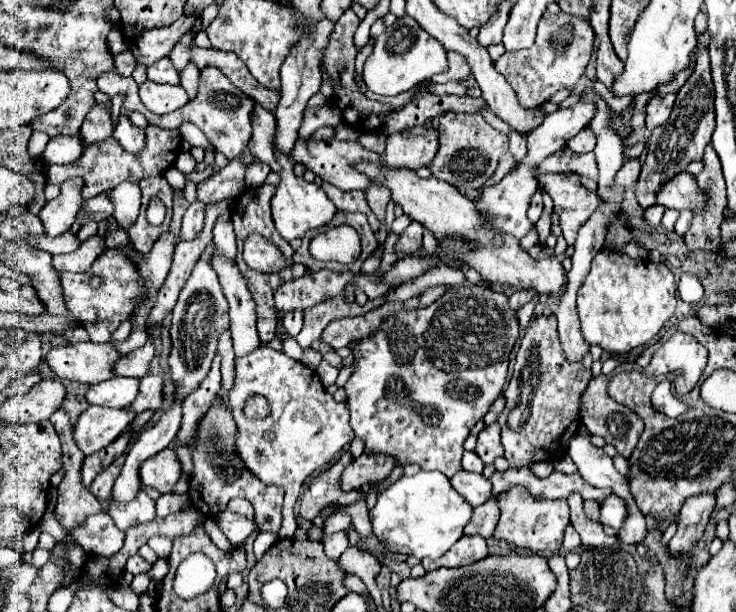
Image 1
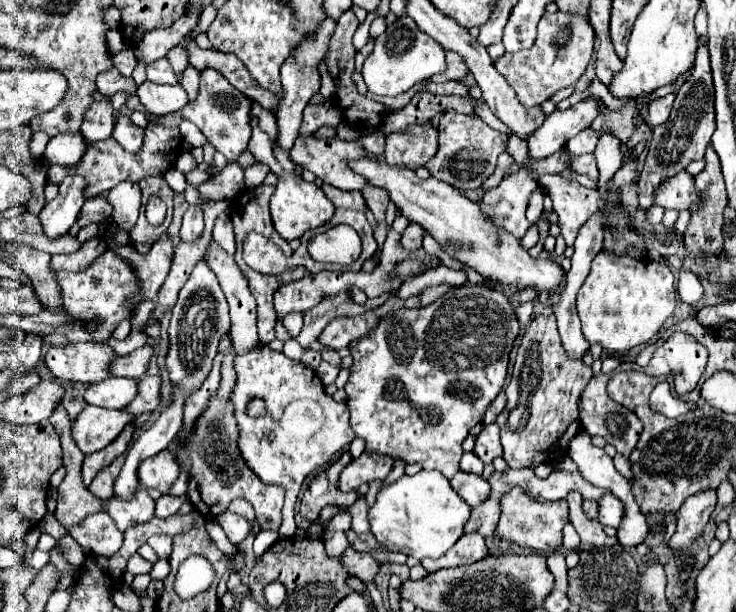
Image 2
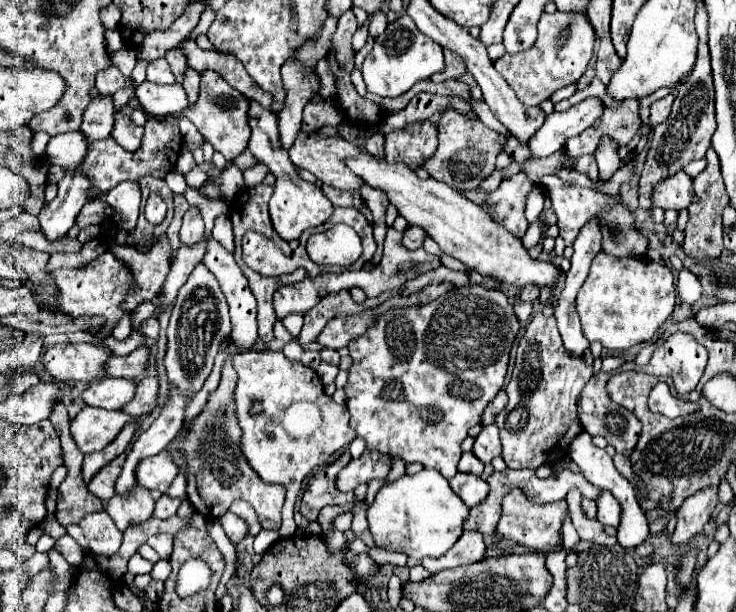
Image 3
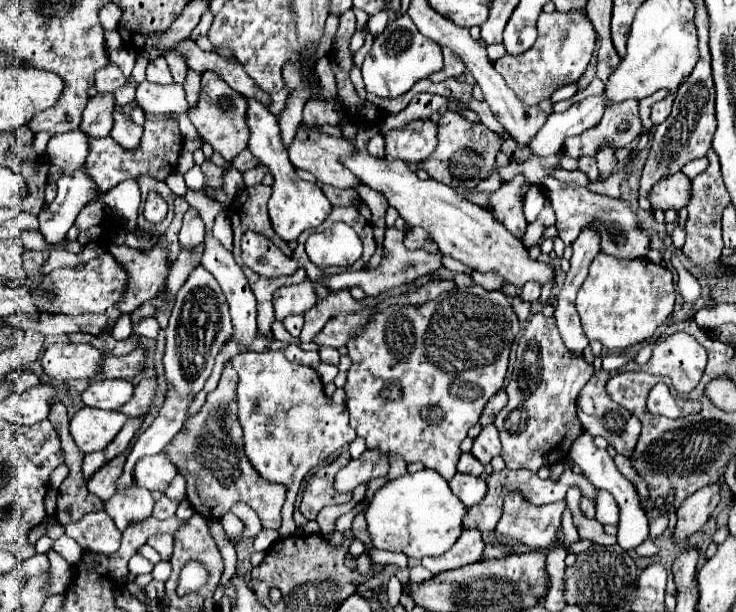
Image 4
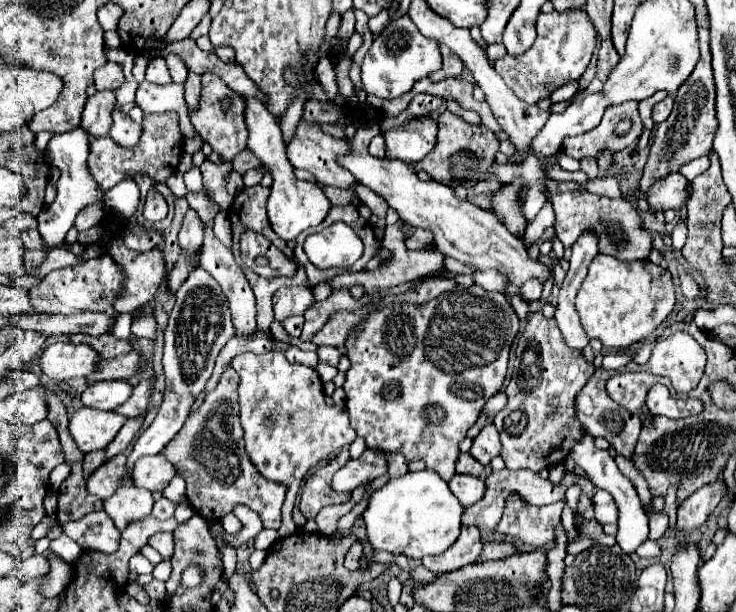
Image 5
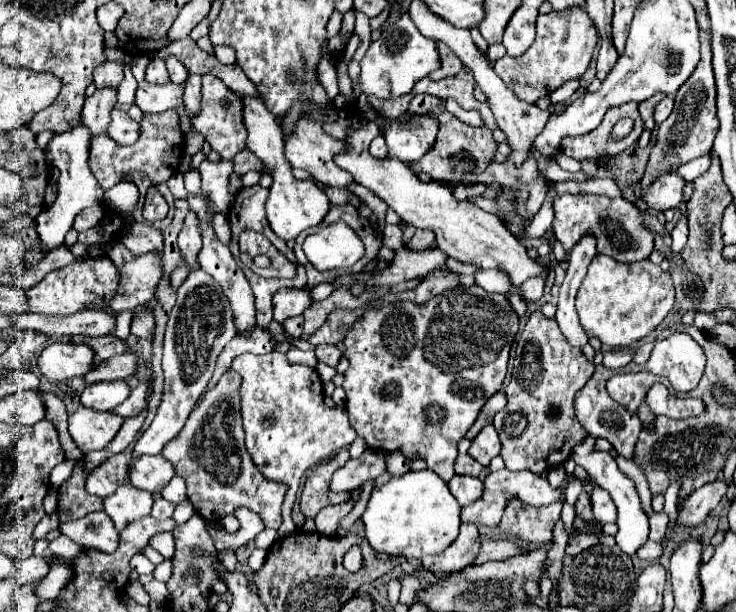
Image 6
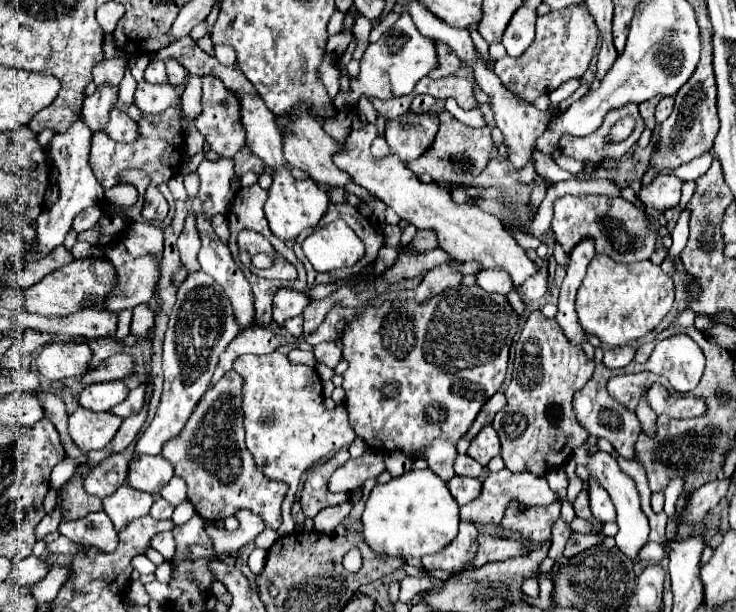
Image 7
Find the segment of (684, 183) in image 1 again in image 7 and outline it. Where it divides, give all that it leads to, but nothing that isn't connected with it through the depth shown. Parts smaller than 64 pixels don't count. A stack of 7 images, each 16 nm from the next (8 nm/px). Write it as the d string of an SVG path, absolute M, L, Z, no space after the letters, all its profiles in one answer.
M658 176L658 180L648 184L648 188L640 190L638 198L648 208L664 212L664 210L680 204L682 184L684 184L684 180L680 180L678 176Z

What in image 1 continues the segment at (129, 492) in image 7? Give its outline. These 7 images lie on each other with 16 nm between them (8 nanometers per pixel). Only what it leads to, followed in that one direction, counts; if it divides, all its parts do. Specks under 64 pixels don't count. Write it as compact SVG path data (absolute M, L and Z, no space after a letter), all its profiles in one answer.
M140 490L140 496L128 504L116 504L112 512L108 512L114 520L114 524L126 532L130 526L136 524L150 524L156 518L156 504L150 496L146 496L144 490Z

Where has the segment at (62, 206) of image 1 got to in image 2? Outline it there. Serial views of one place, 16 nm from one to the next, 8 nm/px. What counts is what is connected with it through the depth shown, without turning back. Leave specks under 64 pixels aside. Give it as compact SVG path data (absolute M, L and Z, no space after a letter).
M82 176L66 178L60 183L58 196L52 202L48 202L38 214L46 236L56 238L70 230L70 226L76 222L82 204L86 202L82 194L84 188L86 180Z

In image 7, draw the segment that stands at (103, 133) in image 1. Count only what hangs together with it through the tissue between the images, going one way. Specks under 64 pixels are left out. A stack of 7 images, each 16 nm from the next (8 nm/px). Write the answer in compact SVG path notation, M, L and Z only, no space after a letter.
M102 86L92 96L88 96L84 100L82 116L84 116L86 126L92 130L92 134L104 132L104 128L110 120L108 118L110 110L114 108L116 100L118 100L118 88L116 86Z

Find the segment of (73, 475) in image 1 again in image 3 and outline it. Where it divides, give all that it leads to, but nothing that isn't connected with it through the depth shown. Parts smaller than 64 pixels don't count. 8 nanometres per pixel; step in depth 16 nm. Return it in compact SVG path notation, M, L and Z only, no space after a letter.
M58 404L56 406L56 410L52 412L52 424L54 424L54 428L56 428L56 432L58 432L58 436L60 436L60 440L62 440L62 450L64 450L64 466L68 468L68 474L66 474L66 478L64 478L64 482L60 484L60 488L58 488L58 508L56 508L56 520L62 524L62 526L70 526L70 524L78 524L84 516L88 516L88 514L94 514L94 512L100 512L100 510L104 510L104 506L102 506L102 500L100 498L96 498L96 496L92 496L90 492L88 492L88 488L86 488L86 484L84 484L84 480L82 480L82 460L84 460L84 454L78 450L78 446L76 446L76 442L72 440L72 434L70 434L70 418L68 418L68 412L66 412L66 408L64 408L64 404Z

